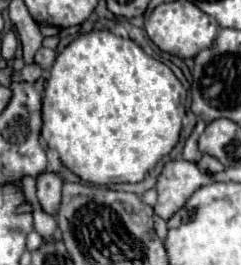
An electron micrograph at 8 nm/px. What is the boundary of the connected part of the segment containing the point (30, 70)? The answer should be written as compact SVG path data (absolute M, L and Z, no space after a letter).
M32 63L32 65L26 65L22 71L20 71L20 79L22 81L36 81L38 77L42 75L42 69L36 65L36 63Z

